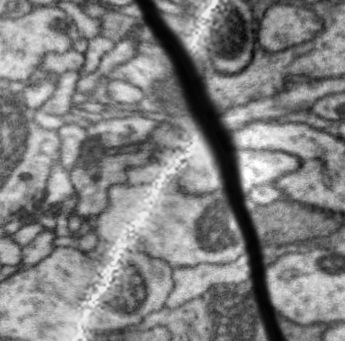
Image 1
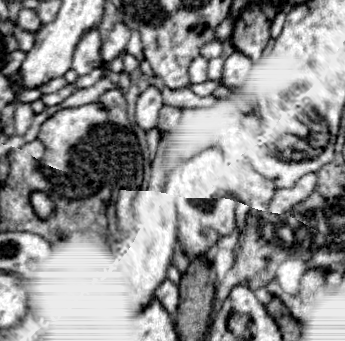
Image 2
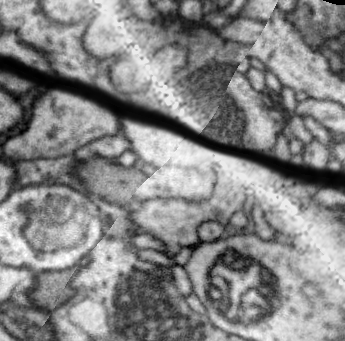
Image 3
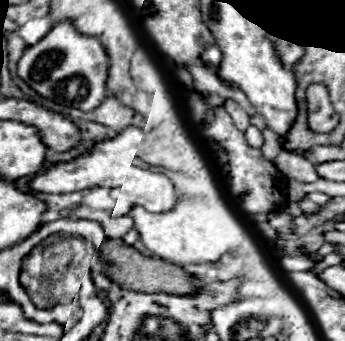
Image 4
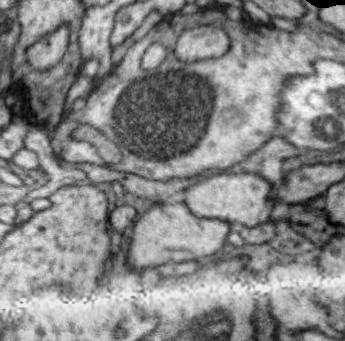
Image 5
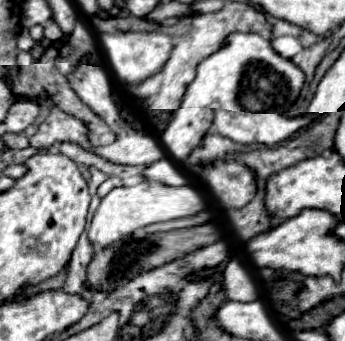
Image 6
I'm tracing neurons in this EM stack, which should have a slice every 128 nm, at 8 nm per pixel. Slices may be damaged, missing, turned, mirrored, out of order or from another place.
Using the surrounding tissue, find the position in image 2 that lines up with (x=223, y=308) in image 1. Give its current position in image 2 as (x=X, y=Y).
(x=284, y=226)

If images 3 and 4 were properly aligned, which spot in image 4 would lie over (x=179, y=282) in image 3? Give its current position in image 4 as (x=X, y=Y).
(x=195, y=332)

